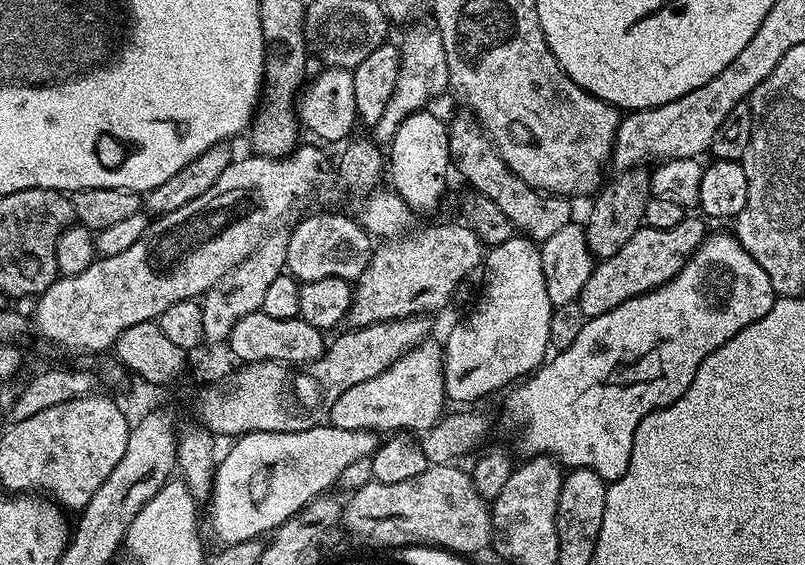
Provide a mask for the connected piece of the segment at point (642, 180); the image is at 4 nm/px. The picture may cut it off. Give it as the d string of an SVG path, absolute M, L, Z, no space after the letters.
M644 166L621 171L613 178L609 188L604 186L599 189L598 195L591 201L592 213L588 216L588 224L583 225L588 249L597 261L618 254L618 250L626 246L626 238L633 236L642 227L646 202L649 198L650 172Z

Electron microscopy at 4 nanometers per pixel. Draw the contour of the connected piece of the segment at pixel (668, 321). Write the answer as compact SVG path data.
M716 232L713 236L712 233L705 235L704 241L696 248L696 253L684 263L679 274L670 278L670 282L658 286L652 292L630 298L626 302L622 302L622 306L614 306L614 310L610 310L606 314L598 314L585 319L578 332L578 338L574 339L570 346L557 351L551 358L545 359L534 374L521 379L507 393L509 396L504 400L504 416L520 431L520 448L525 452L523 455L528 458L533 456L558 458L559 463L568 470L589 468L594 470L594 474L601 476L605 482L622 478L622 474L626 474L628 469L628 463L632 457L634 434L638 430L642 418L646 418L656 409L670 406L678 398L682 398L682 394L686 394L690 382L694 382L694 374L698 374L698 366L702 366L706 357L714 354L714 350L718 350L718 346L730 342L734 338L734 334L738 334L743 328L750 326L750 322L758 322L758 318L762 318L766 314L766 310L770 310L770 306L776 299L778 299L776 291L772 288L766 270L762 270L762 266L758 266L758 262L754 262L754 258L750 258L750 254L741 246L735 235L728 233L727 236L724 232Z

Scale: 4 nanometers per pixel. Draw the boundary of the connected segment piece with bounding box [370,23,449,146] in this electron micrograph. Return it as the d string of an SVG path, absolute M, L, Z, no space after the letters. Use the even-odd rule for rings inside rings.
M413 23L408 33L404 36L404 41L399 41L400 49L400 69L398 70L398 82L394 86L394 94L390 102L386 102L386 110L382 113L382 118L378 118L376 124L371 125L370 136L381 146L392 143L394 134L410 114L425 111L428 104L435 96L440 96L443 92L449 91L448 87L448 67L446 66L446 50L442 46L442 38L439 32L431 23Z

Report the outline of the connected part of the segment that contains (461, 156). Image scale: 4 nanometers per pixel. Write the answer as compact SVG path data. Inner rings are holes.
M471 114L463 115L447 121L448 149L450 150L450 158L454 161L455 171L460 171L461 178L472 187L473 193L490 198L490 202L494 202L494 206L498 206L498 210L502 210L502 214L506 214L506 218L510 218L513 229L517 233L527 236L533 242L542 242L546 238L551 238L557 230L562 230L562 226L573 223L572 208L568 205L571 203L565 197L538 192L526 182L522 182L522 178L514 175L506 166L504 159L496 153L496 146L488 139L484 129L480 127L480 121Z

